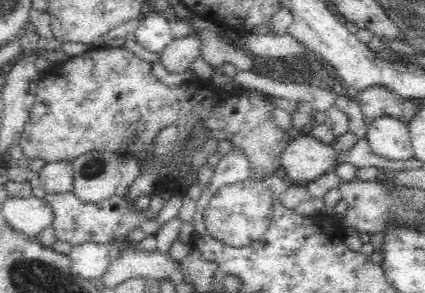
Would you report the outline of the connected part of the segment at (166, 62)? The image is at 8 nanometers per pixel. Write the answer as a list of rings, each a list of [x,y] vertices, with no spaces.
[[[196,34],[174,38],[165,46],[164,51],[159,53],[160,63],[168,72],[185,72],[199,61],[201,46],[201,40]]]

